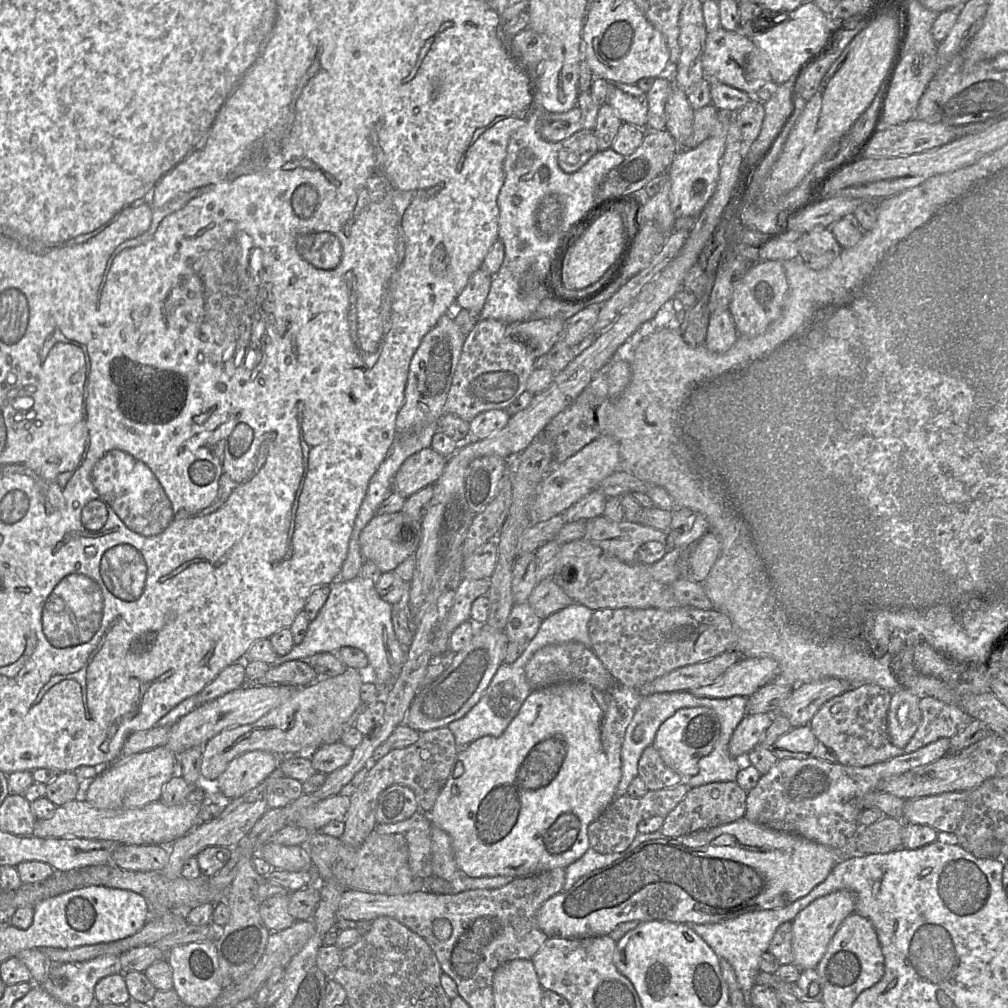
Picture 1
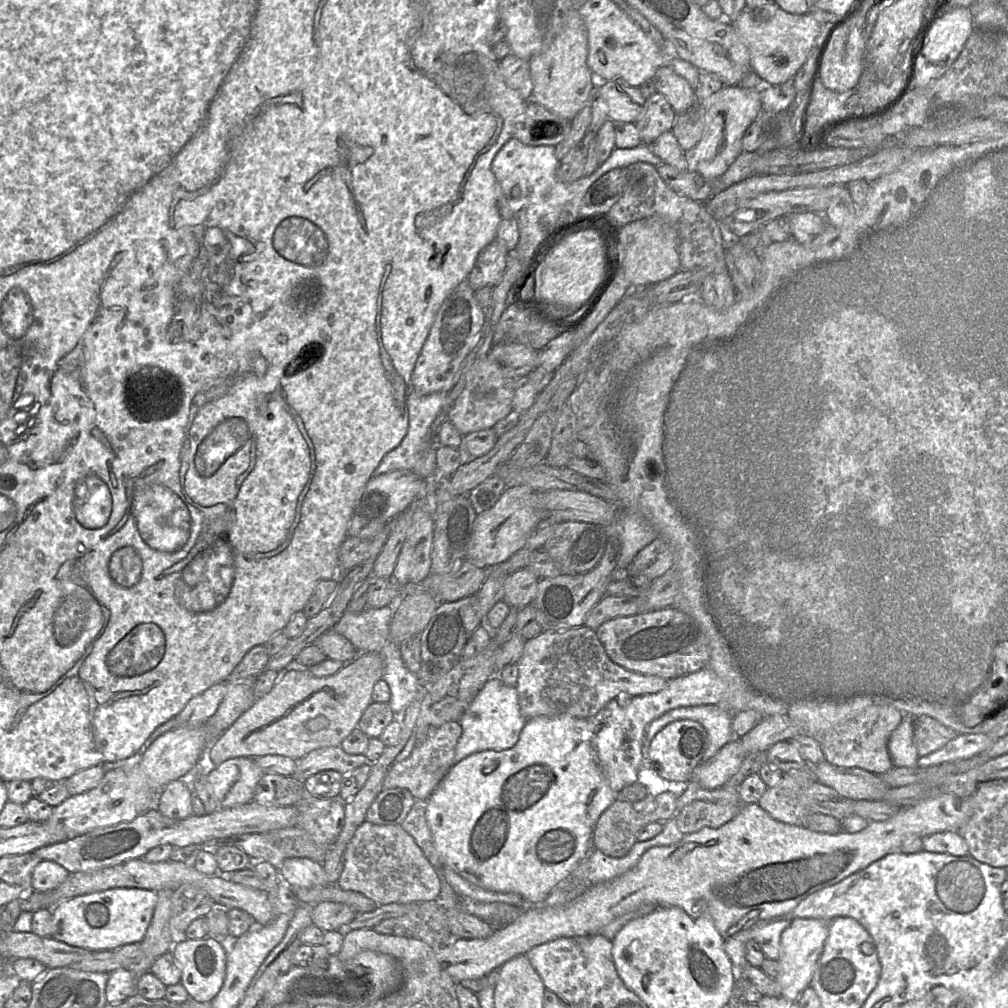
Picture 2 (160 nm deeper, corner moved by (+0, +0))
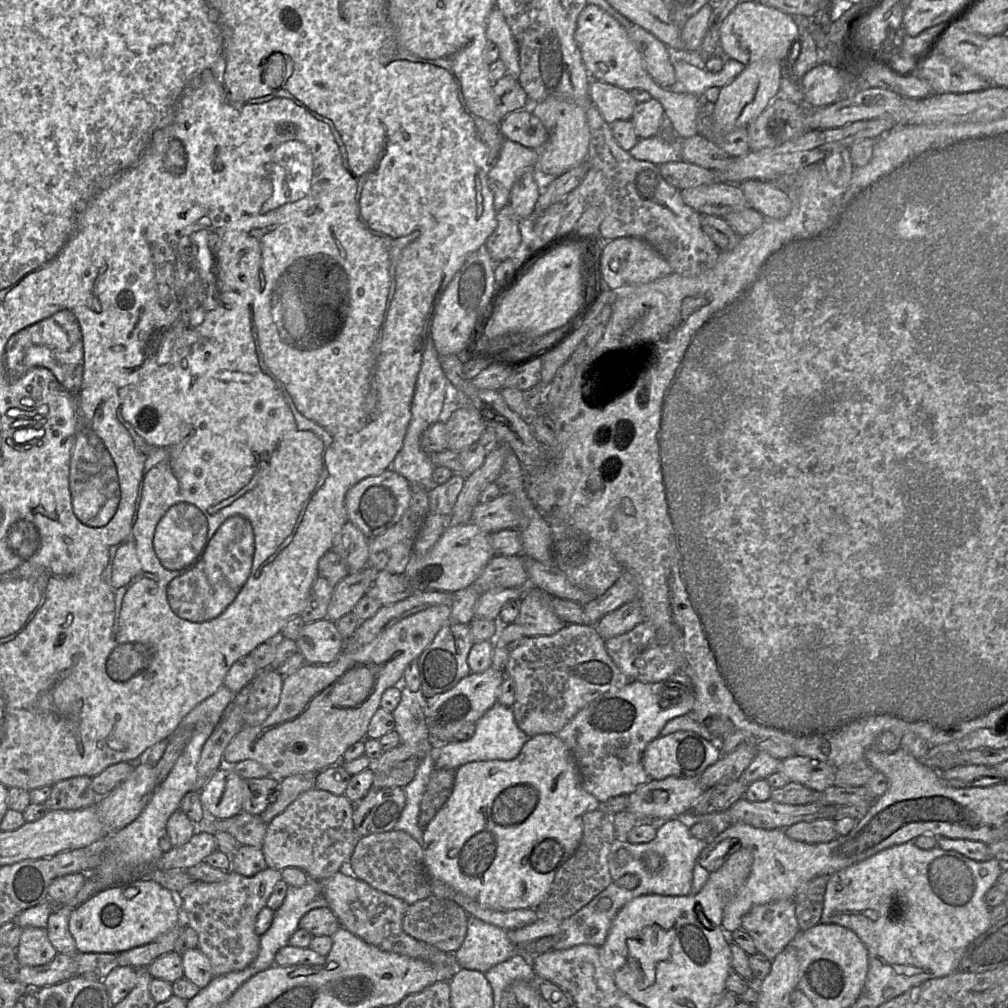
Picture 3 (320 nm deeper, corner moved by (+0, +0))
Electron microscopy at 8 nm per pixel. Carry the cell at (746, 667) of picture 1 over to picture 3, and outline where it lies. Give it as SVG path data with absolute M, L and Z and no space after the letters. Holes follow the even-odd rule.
M683 670L659 682L630 681L626 686L607 692L588 703L556 735L573 755L584 789L603 802L615 796L629 795L649 780L643 765L646 746L660 736L662 728L669 720L688 714L694 703L694 685Z

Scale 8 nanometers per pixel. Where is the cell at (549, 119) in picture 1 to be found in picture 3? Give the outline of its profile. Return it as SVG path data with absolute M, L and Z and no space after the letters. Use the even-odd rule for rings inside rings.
M530 108L514 111L500 122L500 130L504 139L517 142L527 148L537 149L547 140L548 134L542 122L532 114Z

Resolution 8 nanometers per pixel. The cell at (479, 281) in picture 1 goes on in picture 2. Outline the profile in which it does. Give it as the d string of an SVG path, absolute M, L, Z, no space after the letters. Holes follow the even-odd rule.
M496 239L479 254L467 281L473 291L495 287L507 267L509 251Z

